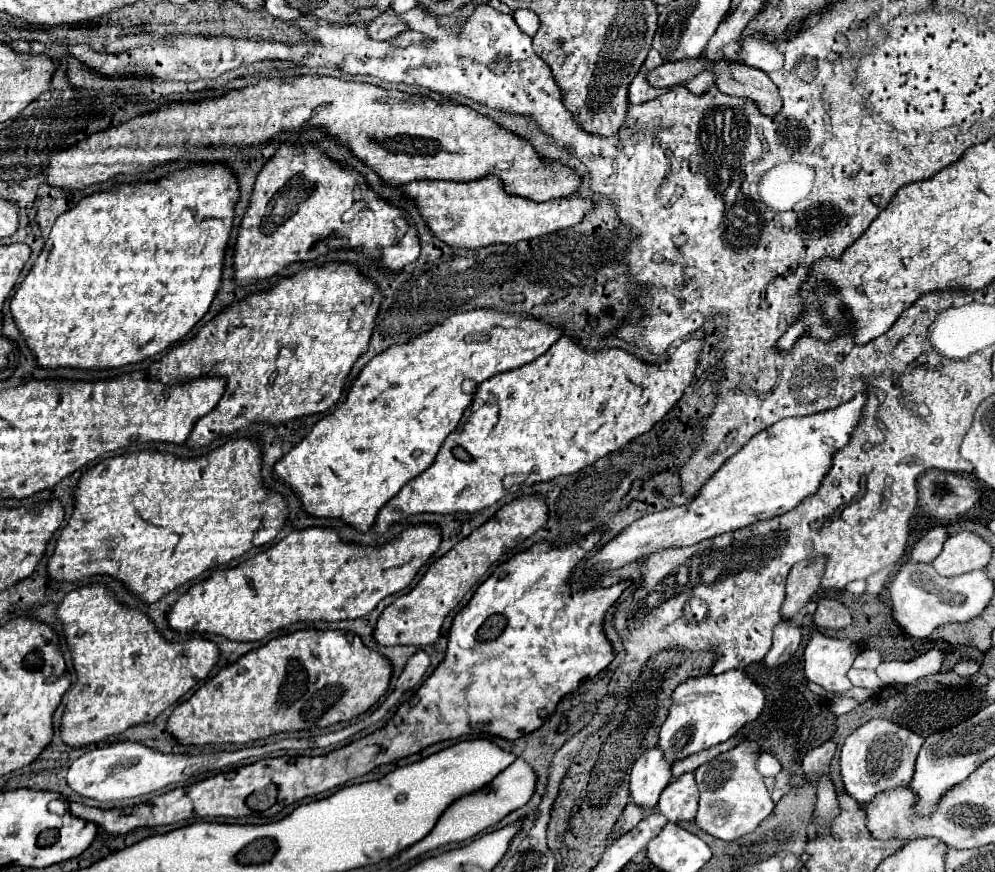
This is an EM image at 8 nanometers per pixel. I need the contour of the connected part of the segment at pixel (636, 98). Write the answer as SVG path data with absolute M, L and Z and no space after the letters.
M640 69L638 71L638 75L632 79L632 83L630 83L630 87L628 87L628 99L630 99L630 103L644 103L644 101L650 101L652 97L658 97L660 93L666 93L668 89L654 89L650 83L648 83L648 79L646 79L646 75L644 75L644 71Z

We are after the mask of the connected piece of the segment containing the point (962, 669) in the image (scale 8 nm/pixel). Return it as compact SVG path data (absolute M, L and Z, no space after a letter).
M960 661L960 663L956 663L956 667L954 667L954 671L960 675L960 677L972 677L976 671L978 671L978 663L976 661Z

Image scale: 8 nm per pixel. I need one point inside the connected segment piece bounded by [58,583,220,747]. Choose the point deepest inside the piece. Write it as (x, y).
(128, 673)

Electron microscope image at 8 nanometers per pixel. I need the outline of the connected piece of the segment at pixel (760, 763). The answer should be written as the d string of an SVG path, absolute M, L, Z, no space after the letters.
M762 753L757 761L757 769L764 777L776 777L782 765L774 753Z

